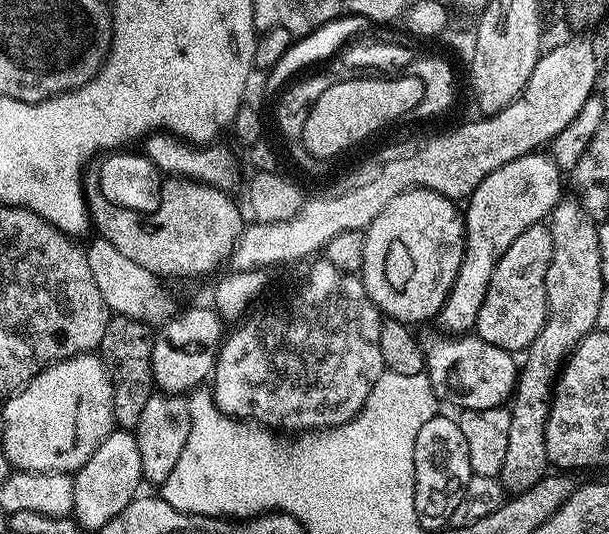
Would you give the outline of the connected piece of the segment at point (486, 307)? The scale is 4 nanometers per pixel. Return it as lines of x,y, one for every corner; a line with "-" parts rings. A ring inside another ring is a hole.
527,231
518,235
495,263
487,294
479,309
476,336
507,349
511,355
526,351
545,323
545,276
552,257
552,237
547,231
536,232

